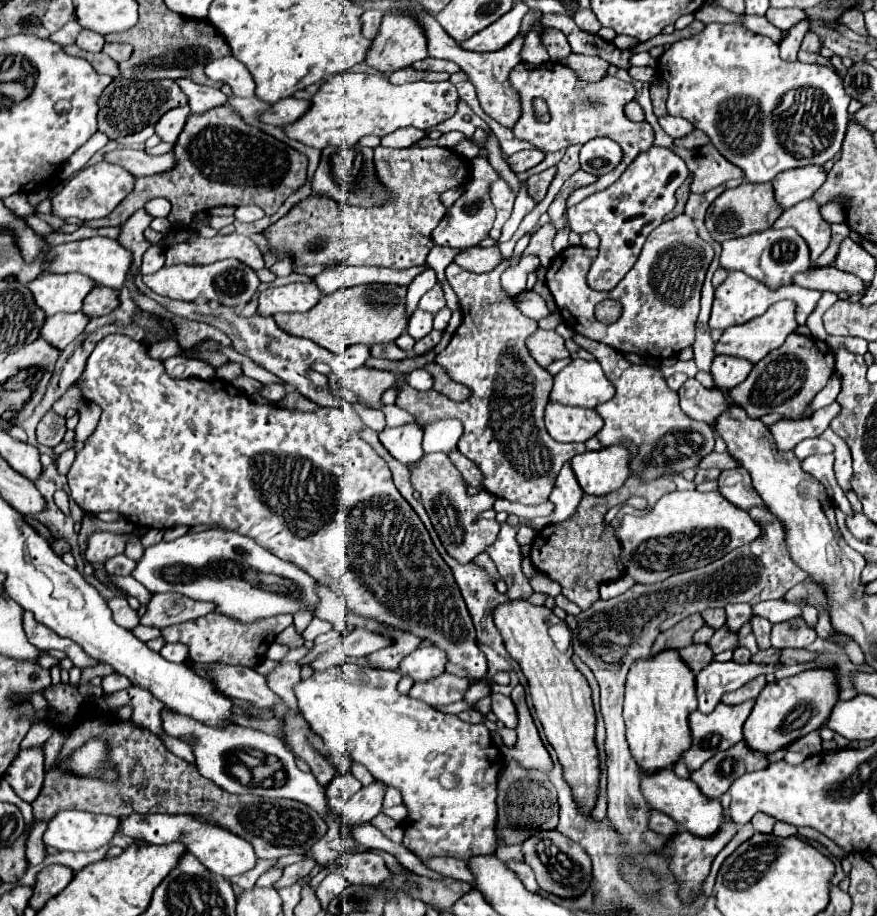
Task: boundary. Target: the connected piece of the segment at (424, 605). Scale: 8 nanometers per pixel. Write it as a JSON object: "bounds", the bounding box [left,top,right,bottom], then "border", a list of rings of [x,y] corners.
{"bounds":[68,335,486,681],"border":[[[108,335],[102,341],[98,341],[96,349],[92,351],[86,371],[78,379],[84,397],[88,401],[94,401],[102,407],[102,417],[94,433],[86,439],[84,449],[76,453],[76,459],[68,471],[68,485],[70,485],[70,495],[72,499],[90,513],[100,513],[100,511],[116,511],[122,513],[130,523],[134,525],[144,525],[144,527],[154,527],[154,529],[170,529],[178,525],[210,525],[218,523],[220,529],[228,531],[238,531],[242,535],[252,537],[258,545],[266,547],[274,555],[278,555],[284,561],[290,561],[304,569],[308,575],[312,575],[318,583],[330,587],[332,591],[340,591],[346,599],[346,607],[350,613],[364,615],[364,617],[374,617],[382,623],[388,623],[392,627],[402,627],[406,631],[412,631],[414,635],[422,639],[434,641],[436,647],[442,647],[442,651],[448,653],[448,665],[446,671],[458,677],[466,677],[470,681],[480,681],[486,677],[486,657],[476,645],[476,631],[472,625],[472,619],[468,615],[466,605],[462,603],[462,595],[458,591],[458,585],[454,583],[454,577],[450,575],[450,569],[446,567],[444,559],[438,555],[436,547],[432,545],[432,539],[428,531],[424,529],[422,521],[414,513],[414,509],[404,501],[404,497],[398,493],[398,489],[392,483],[390,469],[386,467],[384,459],[378,459],[374,455],[374,449],[362,441],[359,436],[364,424],[353,409],[326,409],[320,407],[314,413],[300,413],[300,411],[290,411],[282,407],[274,407],[268,403],[254,403],[248,397],[240,395],[240,391],[222,379],[172,379],[166,375],[162,361],[156,361],[148,355],[148,347],[144,343],[126,339],[126,335]]]}

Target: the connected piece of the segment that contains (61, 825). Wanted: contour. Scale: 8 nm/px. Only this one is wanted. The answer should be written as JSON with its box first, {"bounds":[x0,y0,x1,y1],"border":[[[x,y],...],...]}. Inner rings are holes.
{"bounds":[44,811,118,851],"border":[[[58,811],[44,833],[44,843],[58,851],[94,851],[114,837],[118,819],[86,811]]]}

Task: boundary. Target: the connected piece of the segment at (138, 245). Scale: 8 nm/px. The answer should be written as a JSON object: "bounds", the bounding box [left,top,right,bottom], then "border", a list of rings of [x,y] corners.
{"bounds":[120,209,152,279],"border":[[[138,209],[124,225],[122,225],[122,233],[120,233],[120,245],[124,249],[128,249],[132,253],[132,265],[128,271],[128,279],[136,277],[136,271],[140,269],[142,263],[142,255],[144,251],[150,247],[150,243],[144,239],[144,229],[152,223],[152,215],[146,213],[146,209]]]}

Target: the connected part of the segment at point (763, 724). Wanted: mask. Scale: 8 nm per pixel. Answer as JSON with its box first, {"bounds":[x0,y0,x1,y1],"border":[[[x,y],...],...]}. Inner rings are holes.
{"bounds":[744,667,838,753],"border":[[[816,667],[794,677],[768,683],[756,699],[756,705],[746,721],[744,739],[748,747],[762,753],[776,753],[788,747],[806,733],[818,731],[830,717],[838,701],[838,675],[832,667]]]}

